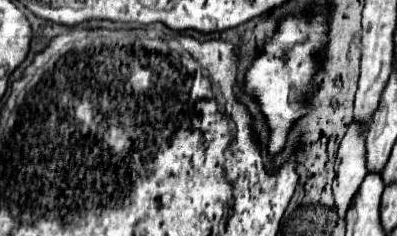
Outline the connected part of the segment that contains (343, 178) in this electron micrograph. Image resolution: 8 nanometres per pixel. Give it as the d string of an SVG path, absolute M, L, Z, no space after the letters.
M352 124L340 142L336 156L336 182L332 186L332 194L338 218L344 220L344 214L352 198L356 196L356 190L360 188L364 176L366 176L364 138L360 136L360 128Z

